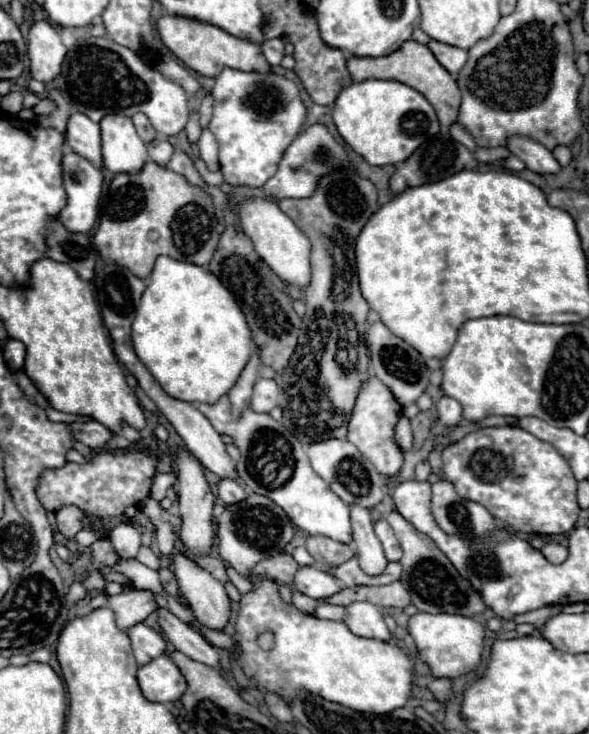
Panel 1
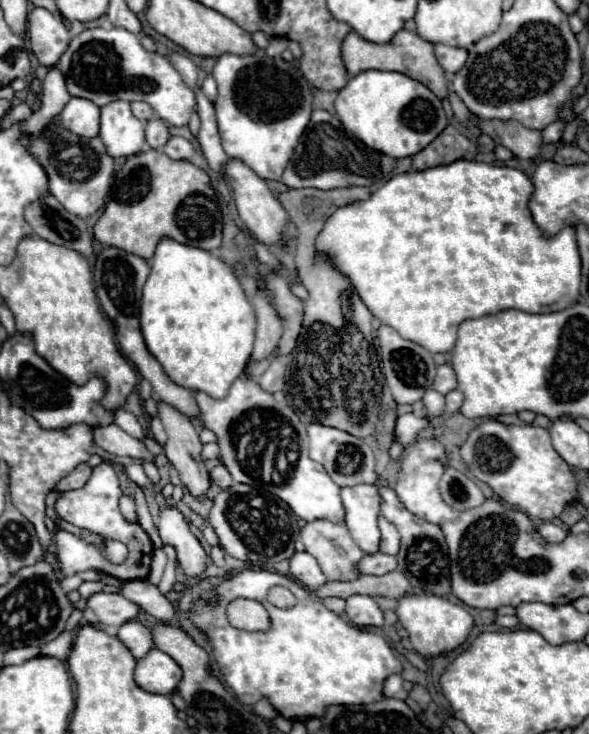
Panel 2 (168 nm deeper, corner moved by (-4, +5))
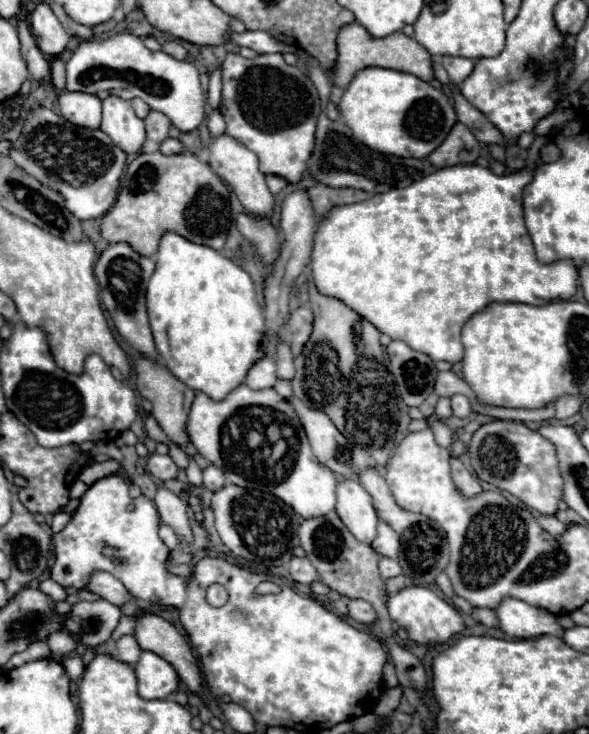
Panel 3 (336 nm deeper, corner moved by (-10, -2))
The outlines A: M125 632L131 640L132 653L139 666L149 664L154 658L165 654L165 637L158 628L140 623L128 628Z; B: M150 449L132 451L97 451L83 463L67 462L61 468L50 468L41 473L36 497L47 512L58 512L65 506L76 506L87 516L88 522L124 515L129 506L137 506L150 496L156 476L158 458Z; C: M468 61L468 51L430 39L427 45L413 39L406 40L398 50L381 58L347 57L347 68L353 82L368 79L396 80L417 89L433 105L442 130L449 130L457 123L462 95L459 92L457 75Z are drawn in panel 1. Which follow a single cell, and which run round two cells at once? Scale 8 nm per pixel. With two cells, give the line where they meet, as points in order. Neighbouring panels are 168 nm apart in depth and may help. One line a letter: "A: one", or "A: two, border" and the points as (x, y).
A: one
B: one
C: two, border (427, 45), (435, 59), (456, 77)

